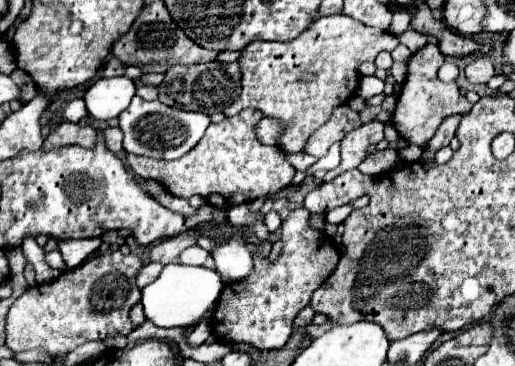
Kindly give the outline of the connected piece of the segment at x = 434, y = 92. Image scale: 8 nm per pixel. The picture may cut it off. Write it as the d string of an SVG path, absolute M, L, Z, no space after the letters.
M433 43L425 45L417 53L413 53L407 63L407 67L409 67L407 81L401 89L397 107L393 111L393 127L399 131L401 137L405 137L409 143L419 145L419 147L425 147L427 141L431 141L437 127L441 125L441 121L447 115L471 111L471 103L465 99L465 95L461 95L461 91L455 83L441 83L437 79L437 69L441 65L443 65L443 53Z

